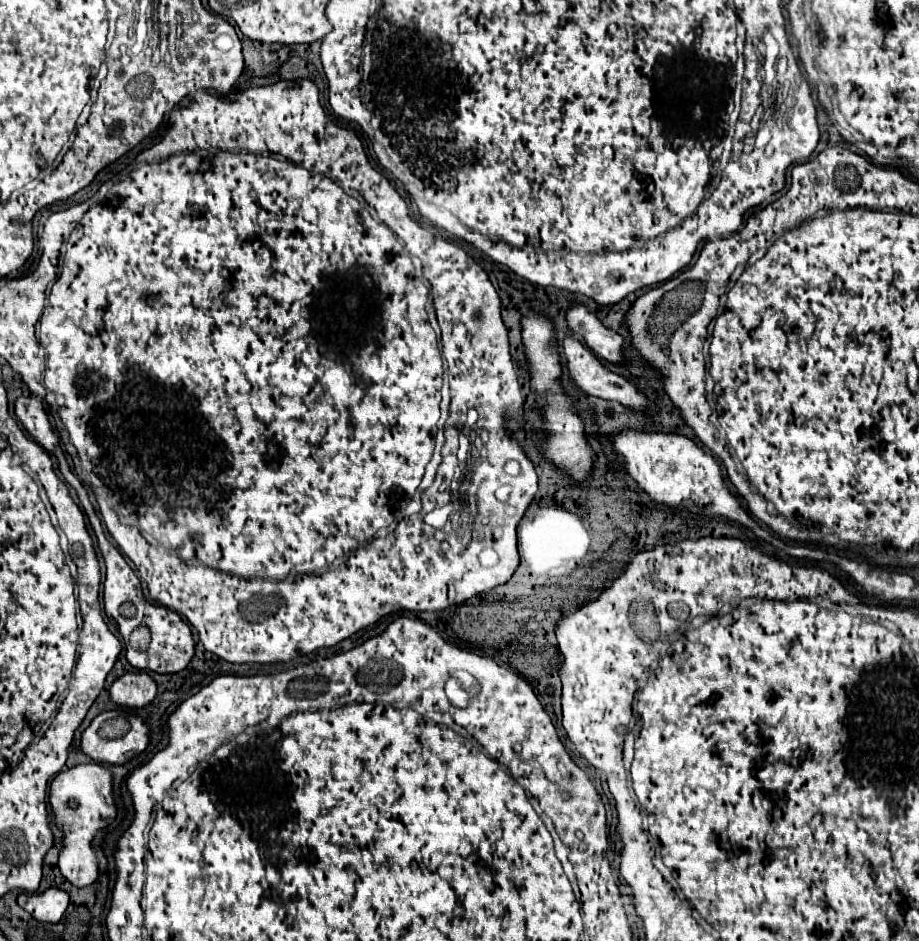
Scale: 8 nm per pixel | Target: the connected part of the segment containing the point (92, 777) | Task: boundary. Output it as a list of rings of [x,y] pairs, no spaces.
[[[98,763],[76,765],[58,773],[49,785],[48,802],[56,827],[62,831],[62,851],[58,857],[58,867],[62,875],[76,887],[92,885],[98,877],[96,857],[90,849],[90,841],[96,831],[106,827],[108,819],[116,815],[116,805],[112,799],[112,775],[106,767]]]

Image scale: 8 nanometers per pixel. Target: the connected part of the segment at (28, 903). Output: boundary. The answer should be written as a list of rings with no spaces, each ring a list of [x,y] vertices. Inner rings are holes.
[[[50,887],[44,893],[20,893],[18,895],[18,905],[28,911],[36,921],[42,923],[58,923],[68,907],[68,893]]]

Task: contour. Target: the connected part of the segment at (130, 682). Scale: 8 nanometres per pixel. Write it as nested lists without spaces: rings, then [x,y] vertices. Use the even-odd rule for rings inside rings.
[[[146,671],[126,673],[118,677],[110,687],[110,701],[128,707],[128,709],[142,709],[156,699],[158,685]]]

